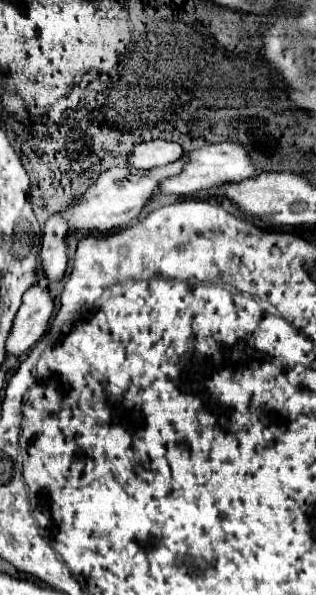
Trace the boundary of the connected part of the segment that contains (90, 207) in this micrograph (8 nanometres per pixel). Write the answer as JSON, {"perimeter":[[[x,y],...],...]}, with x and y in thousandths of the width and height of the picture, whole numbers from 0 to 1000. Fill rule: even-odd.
{"perimeter":[[[592,264],[560,267],[554,274],[535,274],[528,281],[491,281],[491,284],[427,284],[427,281],[358,281],[345,287],[332,287],[301,311],[282,314],[282,321],[256,331],[256,338],[244,345],[225,345],[199,361],[212,361],[218,371],[218,392],[269,385],[269,388],[345,388],[364,382],[396,382],[408,378],[421,368],[440,365],[440,358],[453,355],[453,348],[478,338],[478,331],[503,321],[503,308],[516,308],[516,301],[541,297],[541,294],[566,294],[566,287],[579,287],[579,281],[592,277]]]}

